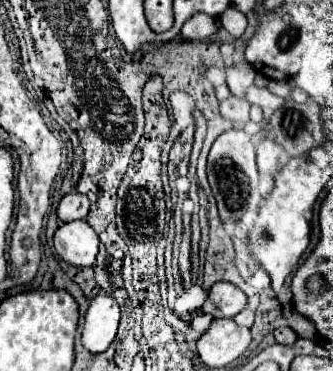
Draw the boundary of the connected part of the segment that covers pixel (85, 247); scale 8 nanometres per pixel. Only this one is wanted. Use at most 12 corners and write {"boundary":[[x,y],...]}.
{"boundary":[[85,220],[61,224],[57,254],[93,266],[97,232]]}

